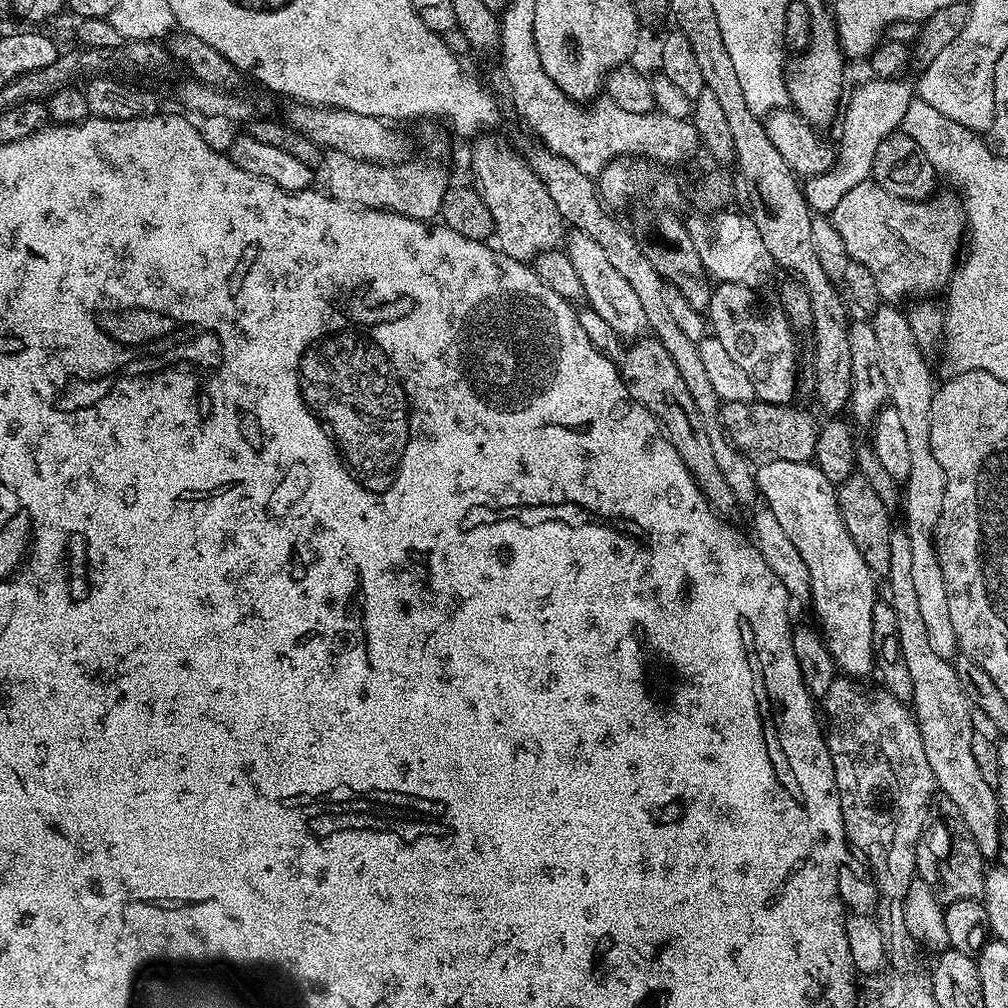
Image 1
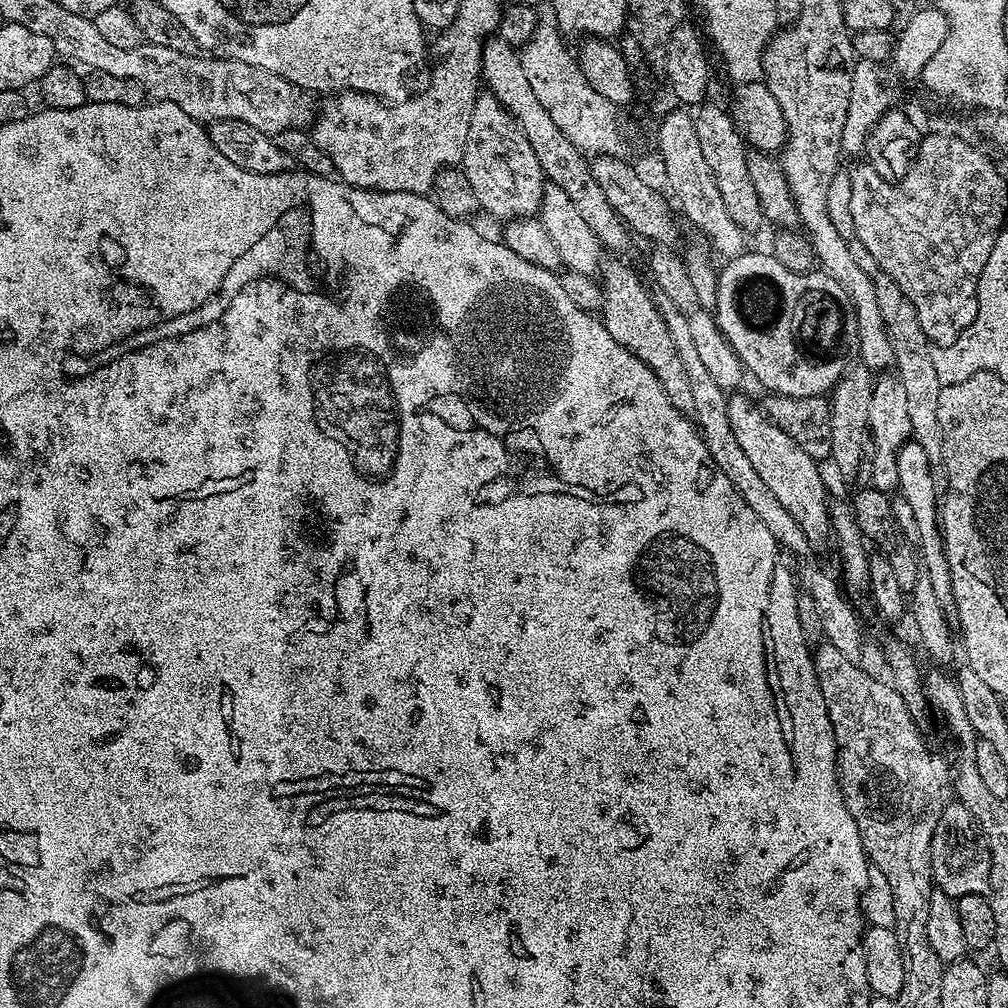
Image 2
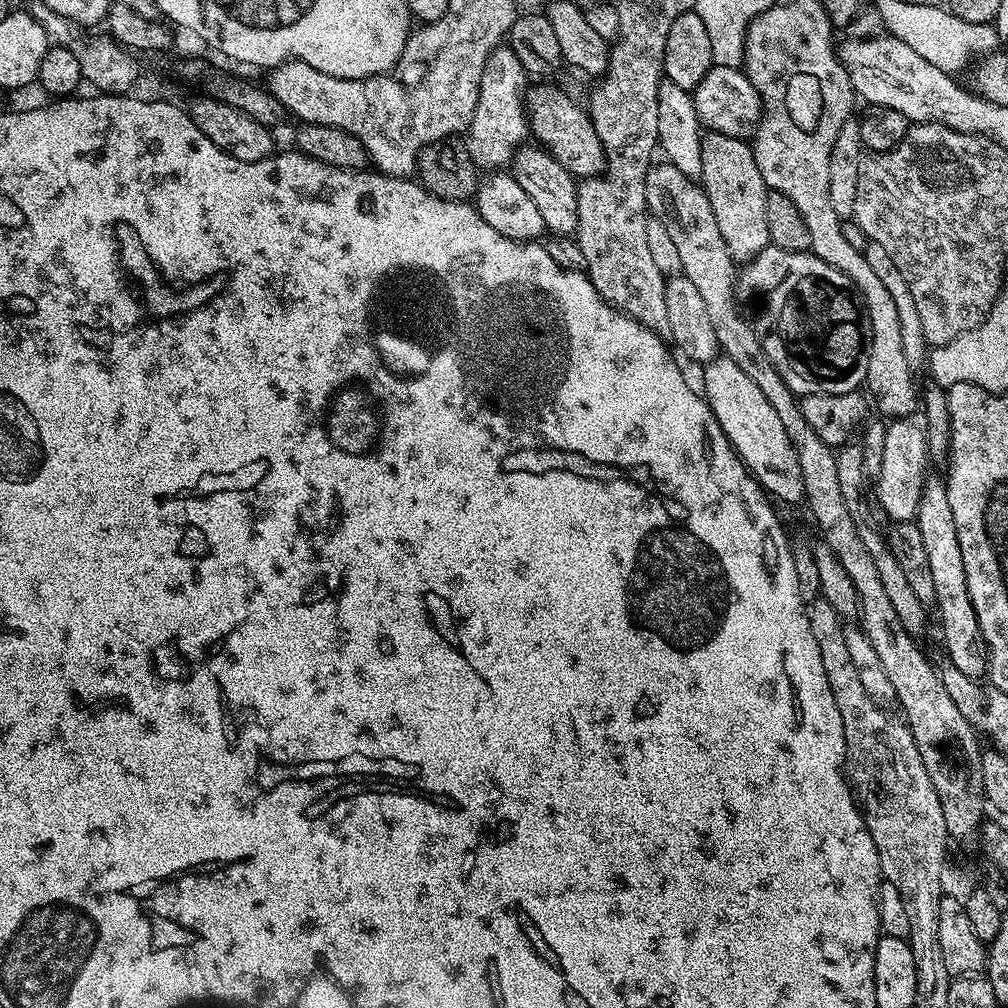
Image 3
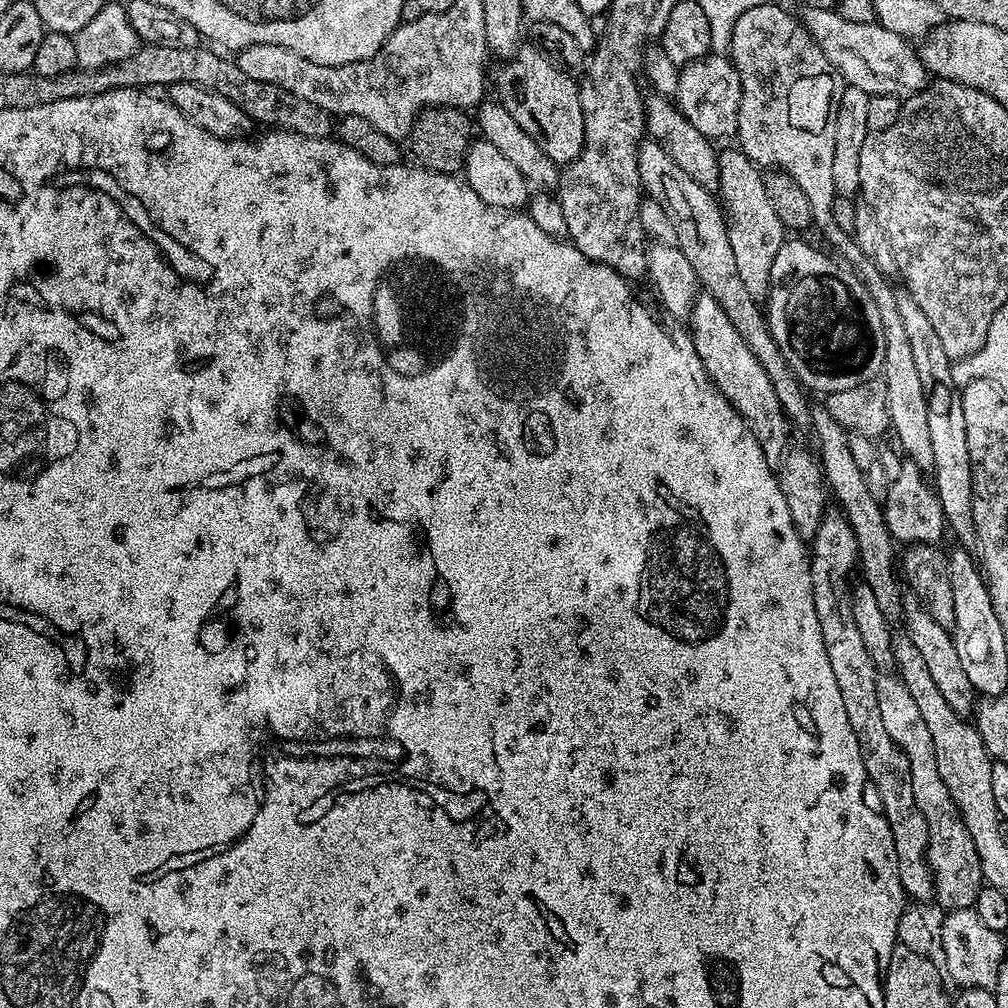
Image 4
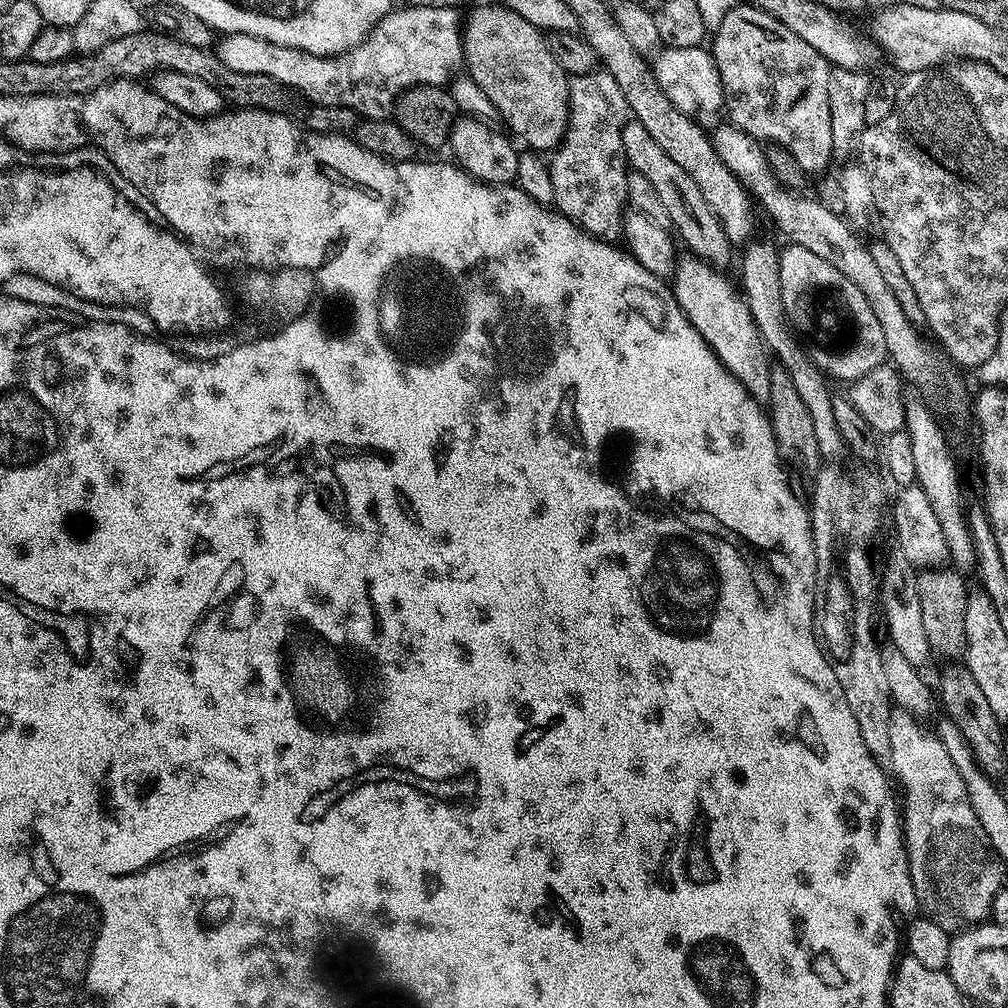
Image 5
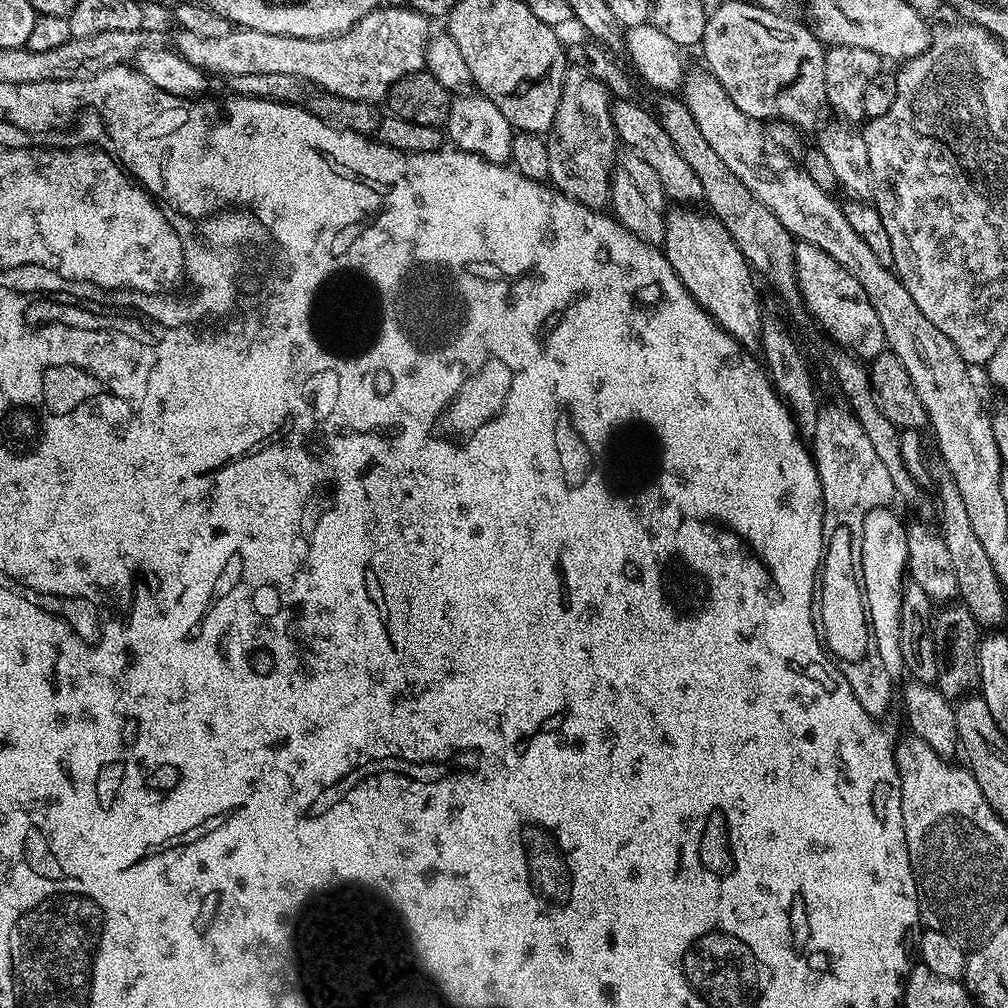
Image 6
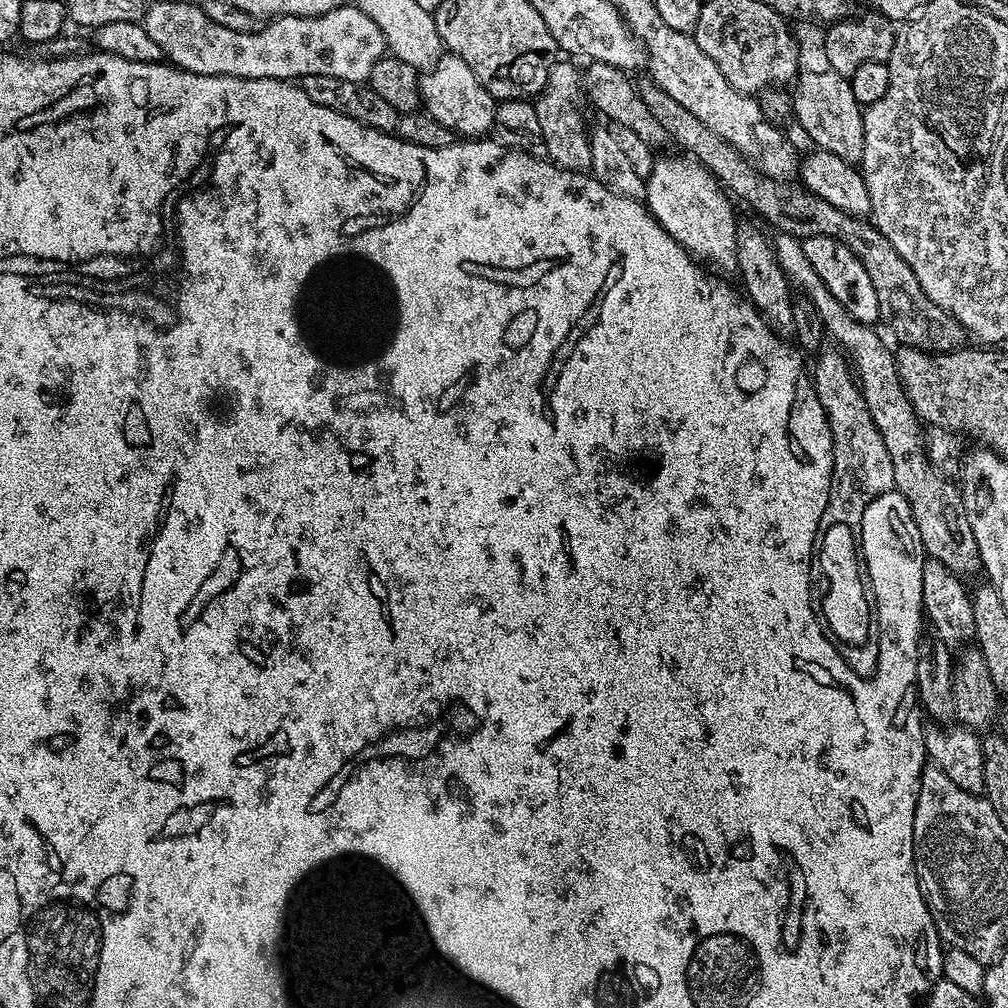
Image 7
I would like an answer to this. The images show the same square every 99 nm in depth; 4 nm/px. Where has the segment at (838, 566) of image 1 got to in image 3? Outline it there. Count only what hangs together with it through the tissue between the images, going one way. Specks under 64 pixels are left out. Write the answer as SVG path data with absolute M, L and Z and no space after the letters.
M723 354L703 365L702 372L702 395L714 418L718 418L718 426L722 426L726 438L752 477L769 497L785 500L788 504L801 503L804 500L804 482L802 466L798 466L798 454L790 442L790 434L786 434L786 426L782 426L774 406L766 402L762 390L758 390L757 384L729 356Z

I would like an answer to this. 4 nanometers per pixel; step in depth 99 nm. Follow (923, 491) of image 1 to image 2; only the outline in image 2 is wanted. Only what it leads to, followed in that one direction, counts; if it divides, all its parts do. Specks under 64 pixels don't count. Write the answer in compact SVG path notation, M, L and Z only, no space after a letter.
M883 274L877 275L875 281L882 322L886 322L886 334L890 338L890 346L894 346L894 375L902 382L902 390L906 390L912 439L920 443L922 450L926 450L926 458L933 470L943 469L942 426L938 426L938 394L942 386L934 370L933 345L926 334L922 334L922 322L918 322L918 314L910 298L902 294L898 282Z

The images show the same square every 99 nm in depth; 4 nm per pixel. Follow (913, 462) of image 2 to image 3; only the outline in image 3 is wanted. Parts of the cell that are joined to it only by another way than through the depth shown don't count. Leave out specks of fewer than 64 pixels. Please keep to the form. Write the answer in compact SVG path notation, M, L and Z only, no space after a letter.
M929 475L924 481L924 497L916 511L914 523L922 530L922 546L926 546L926 554L930 561L930 570L934 574L935 611L940 611L940 628L944 631L944 648L947 659L962 670L963 674L980 678L985 675L988 658L982 643L978 614L974 614L974 602L970 602L970 594L966 586L966 566L962 566L962 546L958 546L958 529L954 527L954 513L950 510L948 485L943 479Z

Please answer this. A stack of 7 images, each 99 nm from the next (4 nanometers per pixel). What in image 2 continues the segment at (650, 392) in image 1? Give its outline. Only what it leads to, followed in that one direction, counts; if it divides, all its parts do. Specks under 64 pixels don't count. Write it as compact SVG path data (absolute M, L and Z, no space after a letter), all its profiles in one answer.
M612 264L607 268L608 265L602 272L602 319L606 330L610 330L618 343L623 344L628 351L635 352L655 372L666 394L681 412L691 413L694 401L690 394L690 381L686 379L686 369L682 367L682 358L678 358L678 350L674 350L674 341L670 339L664 312L652 301L653 293L649 285L644 285L639 274L628 264Z

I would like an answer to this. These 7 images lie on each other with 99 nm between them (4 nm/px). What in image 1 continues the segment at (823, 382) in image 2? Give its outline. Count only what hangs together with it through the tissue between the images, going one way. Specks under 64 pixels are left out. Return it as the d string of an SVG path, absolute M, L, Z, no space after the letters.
M717 283L706 309L706 320L711 335L722 342L730 358L746 370L754 382L756 399L771 404L792 404L798 392L796 372L796 340L792 337L793 321L784 313L783 306L768 296L759 296L751 284Z

